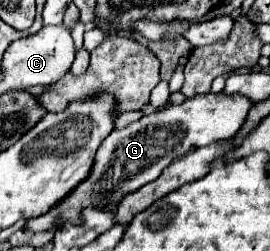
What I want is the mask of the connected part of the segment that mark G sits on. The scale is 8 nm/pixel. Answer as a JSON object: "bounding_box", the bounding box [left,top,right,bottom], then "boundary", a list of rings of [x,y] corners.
{"bounding_box":[25,95,253,233],"boundary":[[[195,95],[191,99],[185,99],[181,105],[171,105],[167,109],[151,113],[149,117],[141,117],[125,129],[113,129],[109,137],[101,143],[87,179],[83,179],[65,199],[53,205],[47,213],[27,219],[25,229],[31,233],[43,233],[49,229],[57,231],[65,223],[83,223],[83,209],[87,207],[97,207],[101,211],[107,205],[117,205],[125,195],[155,181],[171,161],[185,155],[189,149],[231,139],[243,125],[243,119],[247,117],[251,105],[253,103],[243,95]]]}

